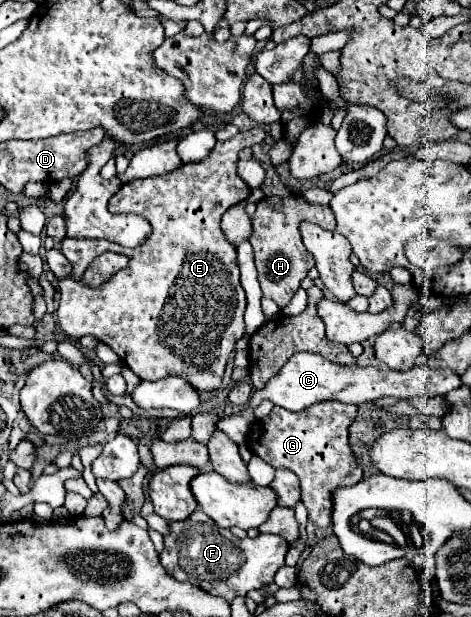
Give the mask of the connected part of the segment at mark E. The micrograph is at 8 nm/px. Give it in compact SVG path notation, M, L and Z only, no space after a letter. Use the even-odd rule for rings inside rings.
M262 129L240 131L236 137L224 143L218 141L218 145L204 161L180 165L166 175L124 183L120 191L110 199L108 209L110 213L118 215L134 213L148 219L148 223L152 225L152 235L140 247L128 249L106 239L64 239L60 251L72 263L72 273L58 281L62 297L56 309L56 317L62 331L72 339L92 335L98 341L106 343L140 379L156 381L168 375L178 375L192 387L196 387L200 395L220 389L226 361L234 351L236 341L244 335L242 317L246 311L246 293L240 285L236 247L232 247L224 239L220 219L224 211L248 199L250 195L250 187L236 173L238 151L248 147L246 143L258 143L264 137L266 133ZM104 251L128 255L130 263L100 287L90 287L82 281L82 275L88 265Z

